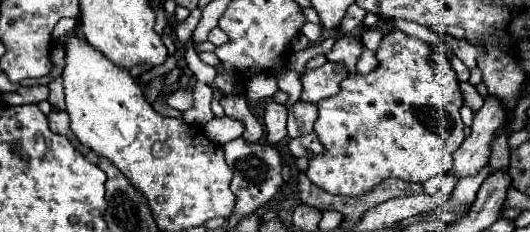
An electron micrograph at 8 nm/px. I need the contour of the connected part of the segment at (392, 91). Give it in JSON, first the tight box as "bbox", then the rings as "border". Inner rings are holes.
{"bbox":[307,28,465,196],"border":[[[393,28],[383,36],[377,50],[377,60],[379,68],[375,72],[367,76],[349,74],[349,78],[341,82],[339,94],[319,102],[315,134],[319,136],[325,152],[309,160],[307,176],[331,194],[361,196],[389,176],[397,176],[407,182],[425,182],[445,174],[453,168],[453,152],[465,140],[463,122],[459,116],[463,96],[455,70],[441,52],[435,52],[425,42]]]}

